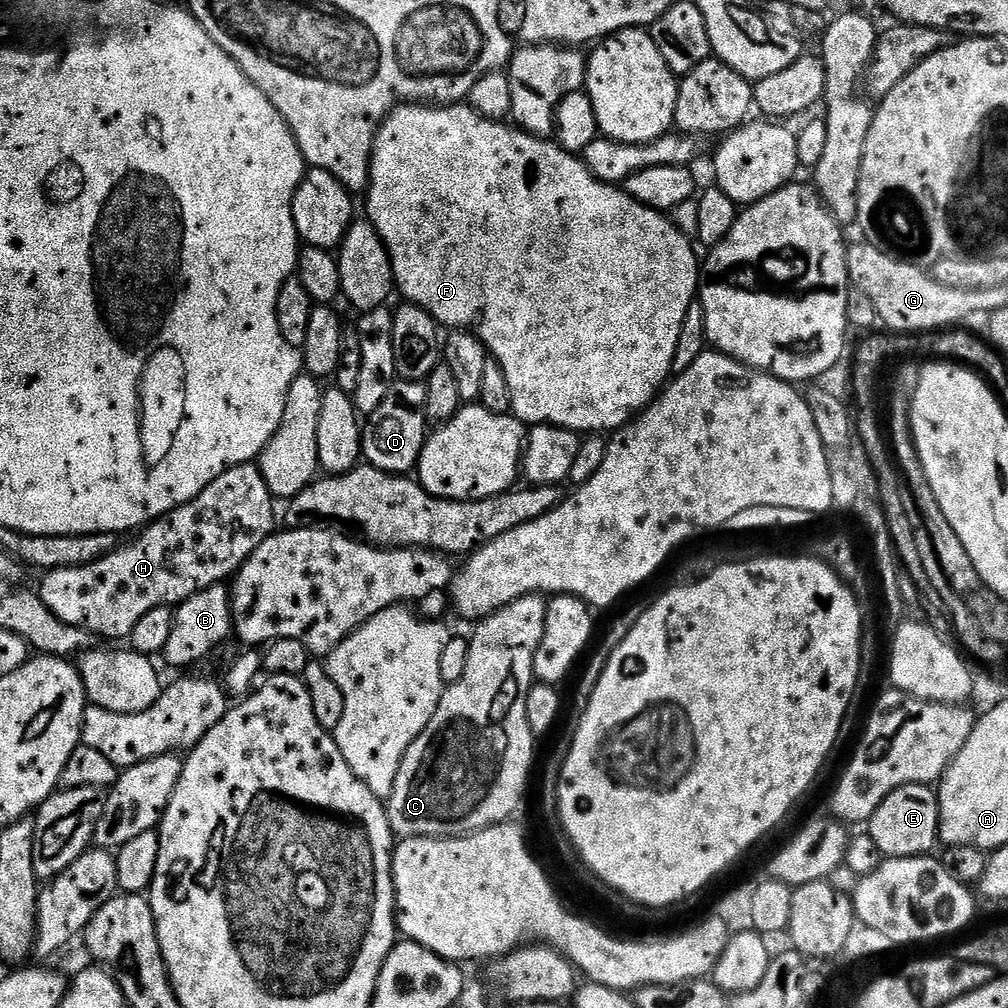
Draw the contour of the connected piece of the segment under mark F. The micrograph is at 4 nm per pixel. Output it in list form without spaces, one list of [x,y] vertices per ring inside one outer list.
[[[405,102],[392,109],[376,132],[376,141],[372,147],[372,169],[368,175],[368,196],[367,223],[378,230],[382,242],[388,248],[388,257],[392,263],[392,278],[397,293],[404,295],[403,299],[410,304],[416,304],[422,310],[426,310],[436,319],[436,323],[448,330],[463,330],[473,332],[477,338],[484,343],[491,359],[502,366],[502,374],[506,374],[506,382],[510,382],[510,394],[512,395],[511,415],[524,423],[525,426],[537,424],[552,424],[555,428],[568,428],[577,434],[608,434],[618,428],[623,428],[629,420],[640,415],[669,383],[673,375],[672,363],[674,362],[674,350],[678,350],[678,334],[682,334],[682,322],[686,318],[686,310],[697,299],[700,286],[700,274],[702,271],[701,261],[696,261],[696,252],[692,249],[693,241],[684,233],[676,229],[675,223],[665,213],[655,212],[642,202],[638,202],[630,193],[624,191],[623,187],[615,184],[604,184],[584,165],[583,159],[577,153],[567,152],[556,143],[555,139],[543,136],[532,136],[522,128],[517,128],[508,122],[491,120],[482,114],[478,114],[467,103],[449,104],[447,106],[429,106],[419,102]]]

